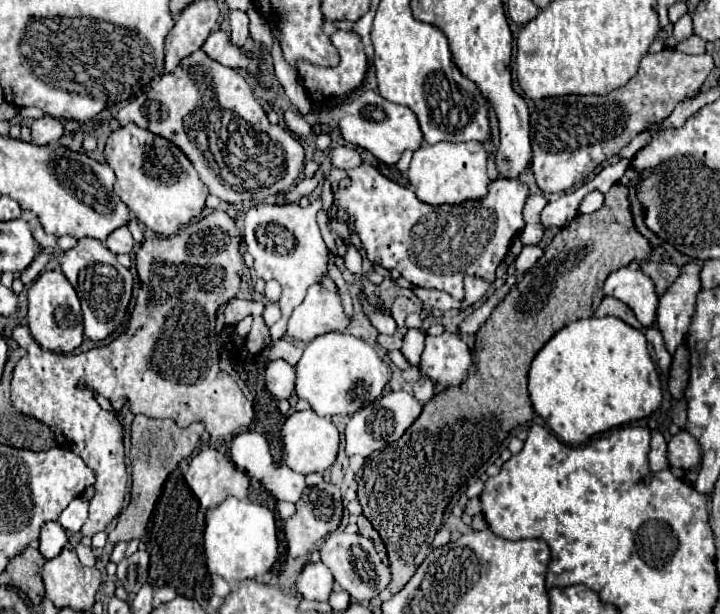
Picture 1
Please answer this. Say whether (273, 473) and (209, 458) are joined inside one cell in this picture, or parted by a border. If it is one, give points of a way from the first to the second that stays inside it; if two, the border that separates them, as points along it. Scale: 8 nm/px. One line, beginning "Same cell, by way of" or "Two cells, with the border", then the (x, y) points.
Two cells, with the border (226, 452), (227, 454), (229, 454), (231, 462), (233, 462), (233, 464), (238, 469), (241, 469), (241, 472), (247, 474), (251, 481)

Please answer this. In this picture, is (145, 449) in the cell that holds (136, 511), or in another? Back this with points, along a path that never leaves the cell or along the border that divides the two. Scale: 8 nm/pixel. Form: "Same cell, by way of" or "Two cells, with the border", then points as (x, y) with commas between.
Same cell, by way of (141, 502)

